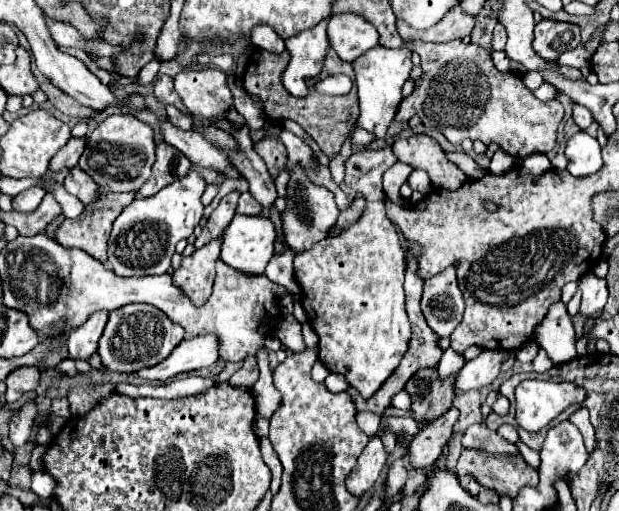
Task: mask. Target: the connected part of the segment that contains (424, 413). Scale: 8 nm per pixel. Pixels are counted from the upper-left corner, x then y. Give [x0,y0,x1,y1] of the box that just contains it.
[406,368,456,422]

